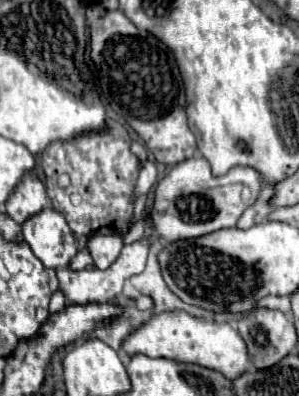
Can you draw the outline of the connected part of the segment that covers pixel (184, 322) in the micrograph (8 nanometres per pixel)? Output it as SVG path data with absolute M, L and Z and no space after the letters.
M163 311L153 315L147 323L143 323L143 327L139 327L139 331L135 331L135 335L131 335L131 339L127 339L127 343L123 343L121 349L127 357L143 353L147 357L165 357L179 363L195 363L207 369L215 369L229 379L235 379L243 371L251 369L247 347L235 327L229 323L209 323L185 311Z

